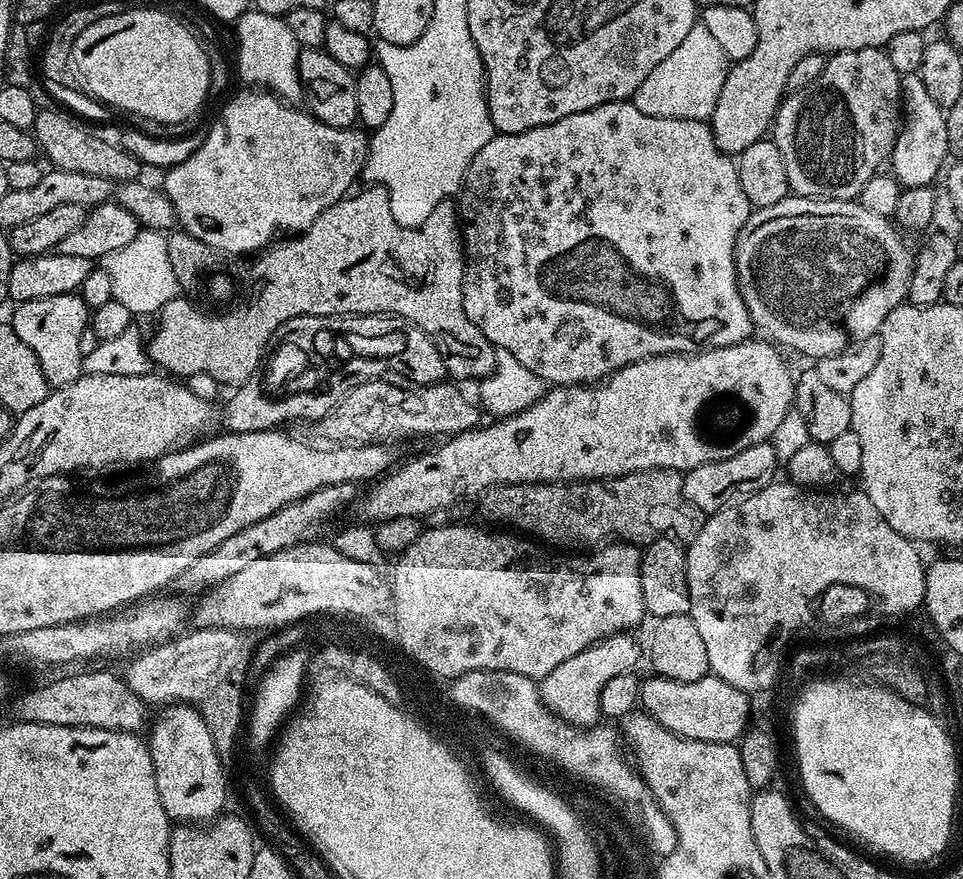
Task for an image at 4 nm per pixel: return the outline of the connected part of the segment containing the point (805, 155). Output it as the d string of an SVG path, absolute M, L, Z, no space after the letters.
M863 48L862 50L850 50L838 52L827 57L822 74L812 87L807 89L804 105L800 108L801 93L796 90L789 91L780 101L780 108L776 112L774 121L774 139L778 150L782 150L782 162L786 162L786 178L788 187L797 196L814 196L822 200L856 200L861 190L870 182L870 178L885 167L886 161L891 157L892 148L896 144L896 133L902 127L902 77L894 65L890 63L887 51L879 48Z

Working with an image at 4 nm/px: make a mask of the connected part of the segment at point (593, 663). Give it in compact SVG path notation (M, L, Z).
M619 632L616 636L607 636L604 640L592 644L582 654L574 654L574 658L566 658L550 674L539 681L540 701L565 724L592 726L601 719L600 691L610 678L617 674L633 671L636 663L642 660L642 644L635 640L635 635Z

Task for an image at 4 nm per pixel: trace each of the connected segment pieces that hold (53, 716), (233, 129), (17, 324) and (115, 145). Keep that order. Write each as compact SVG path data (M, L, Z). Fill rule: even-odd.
M76 672L49 684L40 684L15 697L12 712L19 723L34 722L46 726L105 728L119 732L139 733L149 719L145 702L119 676L112 672ZM20 696L20 697L19 697ZM148 711L148 712L147 712ZM148 716L148 717L147 717Z
M267 90L244 91L248 92L238 93L221 110L220 117L213 122L212 129L208 128L205 131L204 141L194 151L194 154L190 154L185 161L178 162L177 165L169 167L163 173L165 176L164 184L162 183L162 191L170 198L170 202L174 206L177 225L179 225L183 232L194 234L194 238L199 238L202 242L206 242L206 246L214 246L217 252L221 254L229 252L232 256L240 256L243 252L252 252L251 254L259 253L265 246L273 243L272 235L275 232L282 231L283 228L296 228L295 230L308 228L316 221L318 214L322 214L330 206L338 203L339 200L345 199L353 191L352 183L356 179L358 181L361 179L364 170L364 159L368 156L369 137L359 127L335 128L334 126L326 126L321 120L316 119L315 116L309 114L307 111L301 110L299 112L296 106L281 100L279 96Z
M54 294L54 298L34 298L30 302L16 305L13 312L12 329L30 350L46 374L49 389L70 386L83 373L84 355L78 341L90 327L90 309L80 294Z
M37 107L31 133L37 149L49 160L52 168L79 170L81 174L98 174L98 178L110 178L113 182L141 179L140 160L123 146L119 131L107 132L100 124L91 124L64 108Z

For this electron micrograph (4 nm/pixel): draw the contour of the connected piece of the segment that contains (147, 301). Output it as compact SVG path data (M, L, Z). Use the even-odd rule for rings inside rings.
M141 229L129 246L104 256L102 267L110 276L112 297L129 307L134 316L156 314L168 301L177 299L179 288L170 258L167 257L167 237L152 229Z

